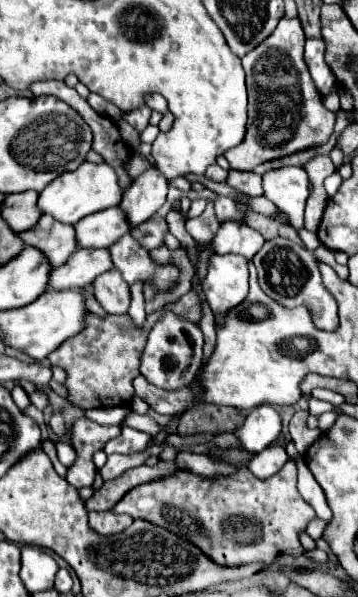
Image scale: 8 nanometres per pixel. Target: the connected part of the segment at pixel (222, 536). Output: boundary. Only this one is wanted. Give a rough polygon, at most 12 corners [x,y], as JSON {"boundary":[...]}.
{"boundary":[[287,461],[269,479],[177,471],[111,511],[219,565],[301,555],[315,517]]}

